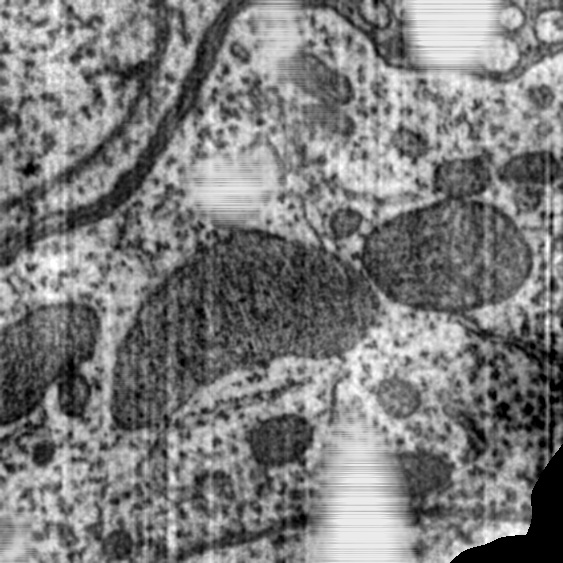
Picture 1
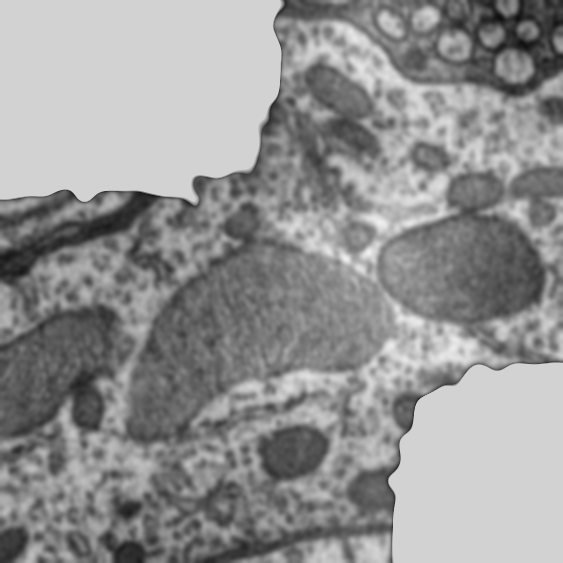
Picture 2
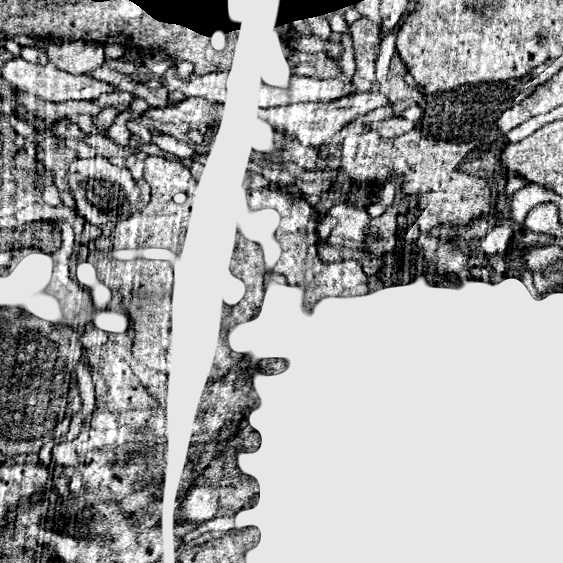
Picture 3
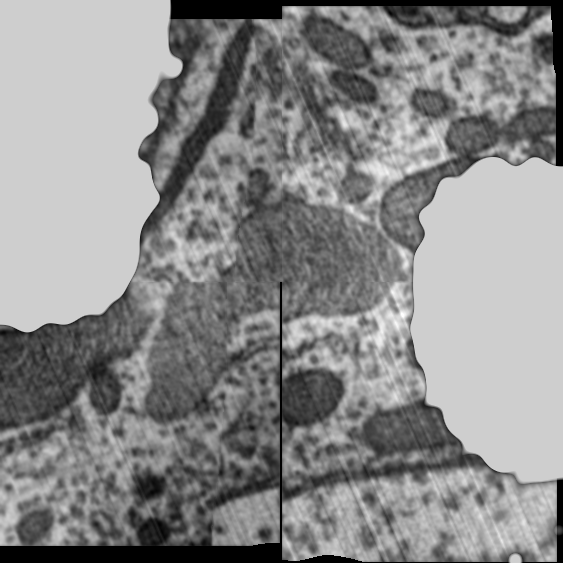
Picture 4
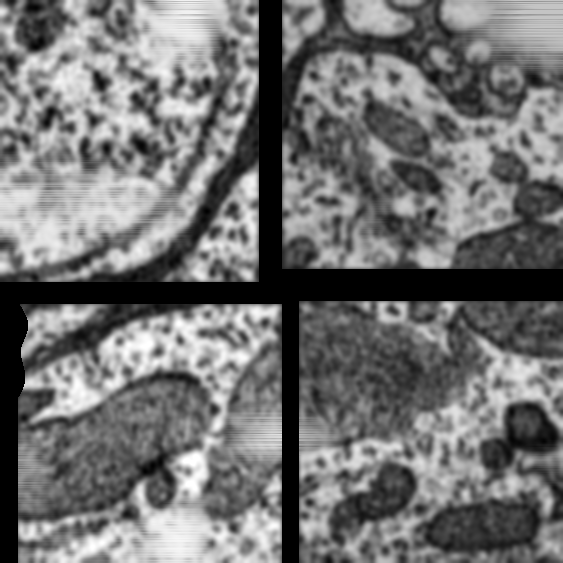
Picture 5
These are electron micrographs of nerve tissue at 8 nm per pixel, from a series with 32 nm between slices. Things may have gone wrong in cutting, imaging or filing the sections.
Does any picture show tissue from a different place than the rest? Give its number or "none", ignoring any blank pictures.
3

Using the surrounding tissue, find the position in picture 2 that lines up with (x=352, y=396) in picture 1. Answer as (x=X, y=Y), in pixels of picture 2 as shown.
(x=365, y=409)

